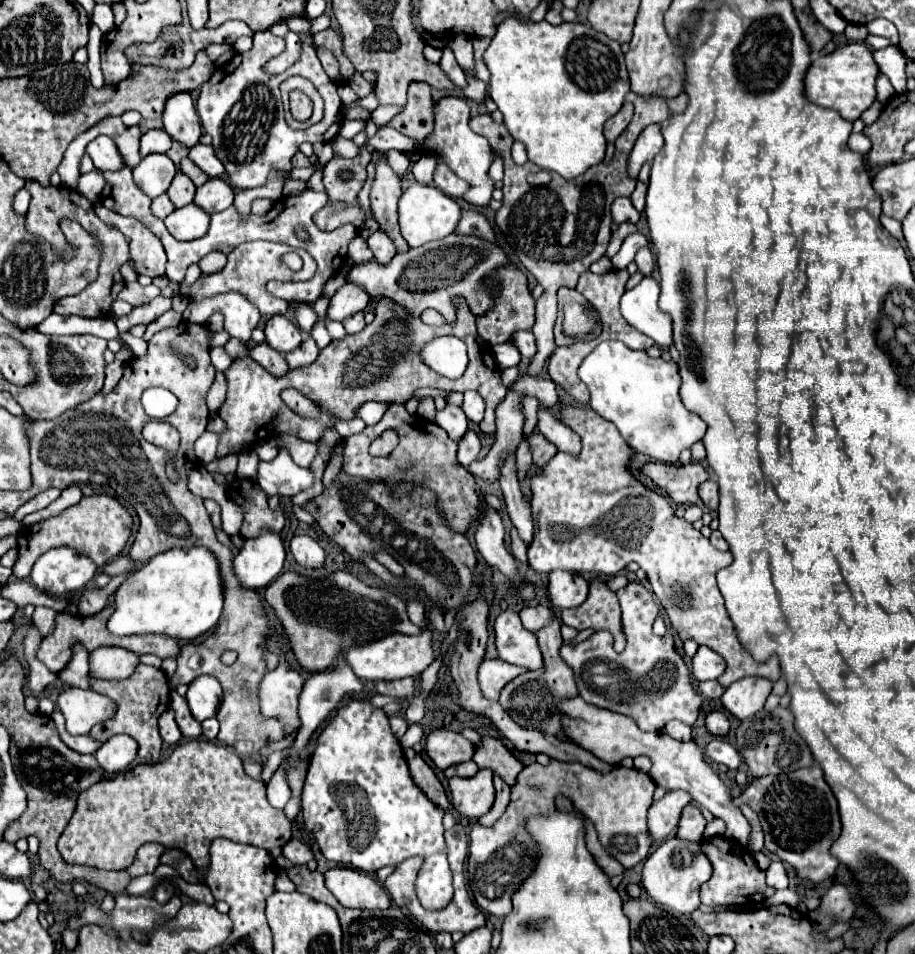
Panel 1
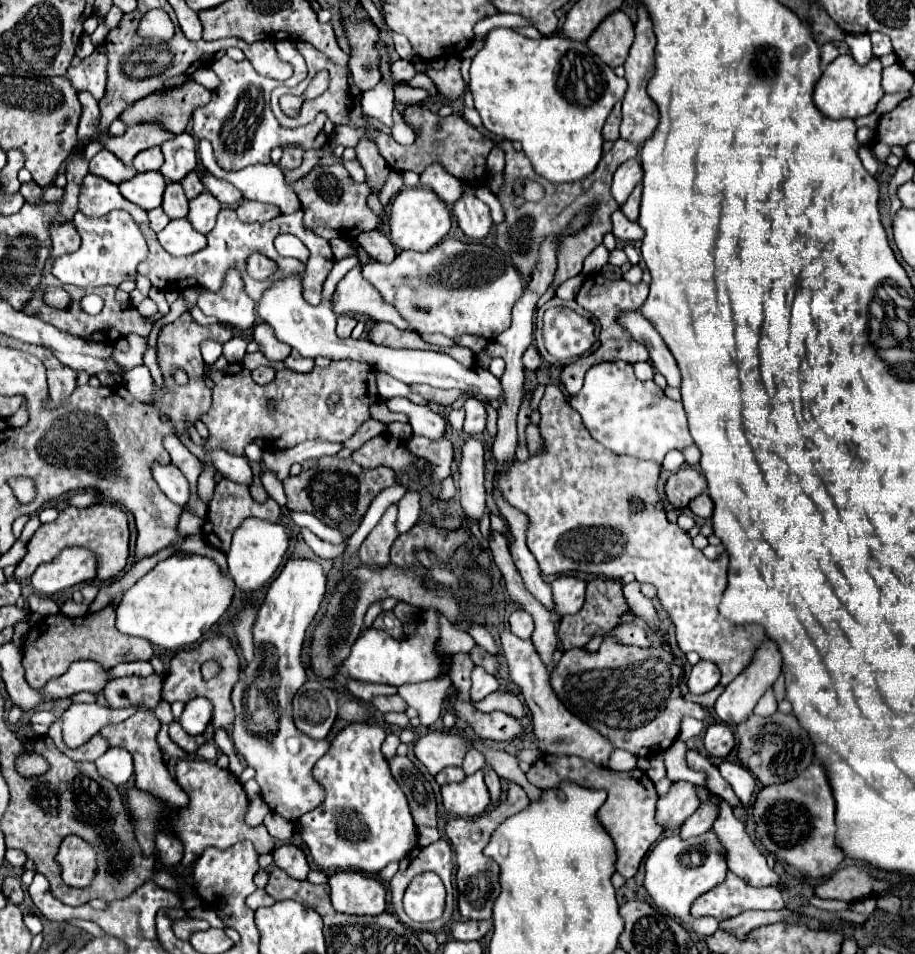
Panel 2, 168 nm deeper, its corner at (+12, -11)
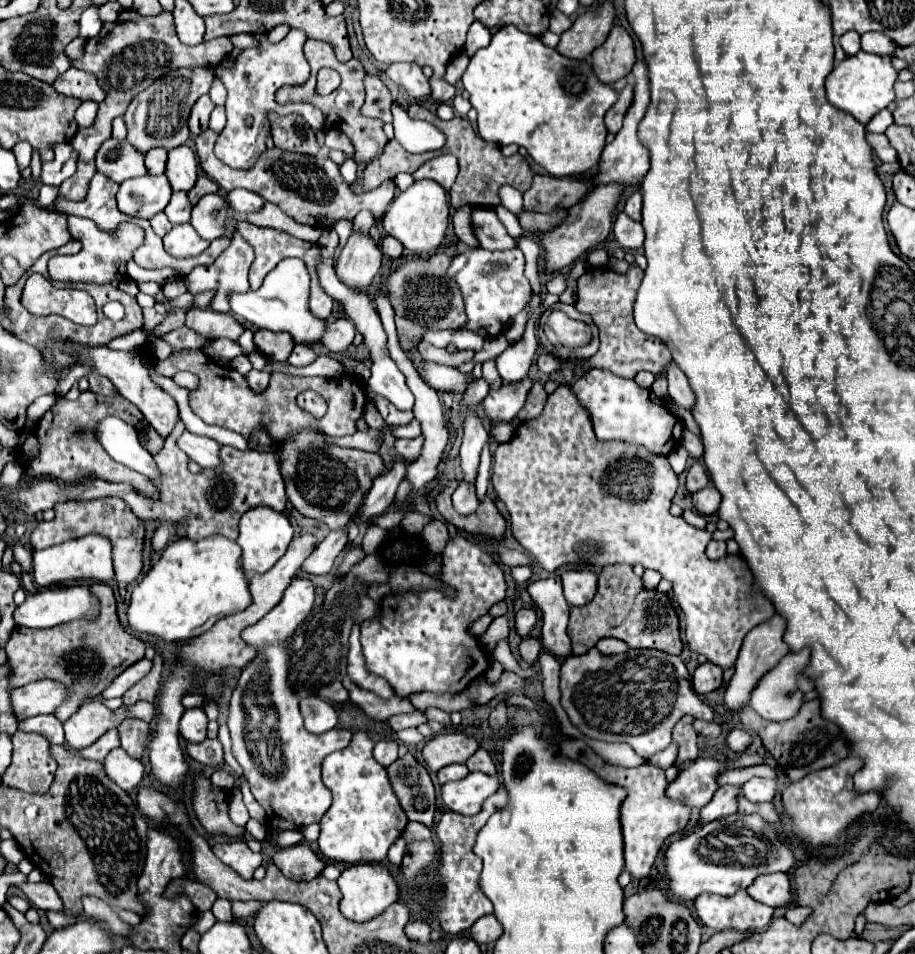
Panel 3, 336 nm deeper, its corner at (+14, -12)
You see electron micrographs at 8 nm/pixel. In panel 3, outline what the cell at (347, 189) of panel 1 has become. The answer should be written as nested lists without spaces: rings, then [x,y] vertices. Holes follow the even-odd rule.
[[[206,130],[194,138],[196,154],[200,158],[202,170],[226,192],[234,190],[234,188],[246,188],[250,192],[256,192],[266,202],[280,206],[280,210],[284,214],[288,214],[290,218],[294,218],[300,224],[310,224],[316,228],[330,228],[334,220],[342,220],[342,218],[352,220],[364,208],[372,210],[376,214],[376,218],[380,218],[386,212],[386,206],[396,196],[394,180],[392,182],[388,180],[386,184],[382,184],[370,192],[356,194],[344,182],[340,168],[330,158],[318,158],[318,156],[288,152],[288,150],[280,150],[280,148],[266,150],[258,158],[254,168],[234,170],[234,168],[228,168],[226,164],[222,164],[214,156],[214,140],[216,138],[218,138],[218,132],[214,132],[214,130]]]

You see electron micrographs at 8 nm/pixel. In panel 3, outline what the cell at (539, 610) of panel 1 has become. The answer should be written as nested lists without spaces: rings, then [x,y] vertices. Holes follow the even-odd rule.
[[[522,608],[516,612],[516,632],[520,636],[528,636],[530,630],[536,624],[536,612],[534,608]]]

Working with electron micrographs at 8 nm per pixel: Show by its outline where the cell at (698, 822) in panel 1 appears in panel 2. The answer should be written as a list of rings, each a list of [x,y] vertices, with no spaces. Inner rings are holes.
[[[698,807],[680,827],[678,837],[680,839],[688,839],[688,837],[698,837],[702,833],[706,833],[712,827],[712,815],[716,815],[716,811],[712,811],[712,807]]]

